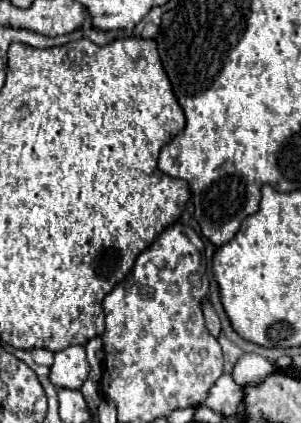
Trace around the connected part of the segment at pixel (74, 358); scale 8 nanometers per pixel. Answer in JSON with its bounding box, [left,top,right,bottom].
[49,346,89,390]

